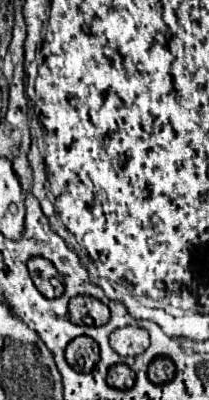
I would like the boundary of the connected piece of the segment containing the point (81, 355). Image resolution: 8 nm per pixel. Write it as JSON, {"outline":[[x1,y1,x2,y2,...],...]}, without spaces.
{"outline":[[75,337,65,351,67,363,81,373,89,373,99,361,99,345,91,337]]}

